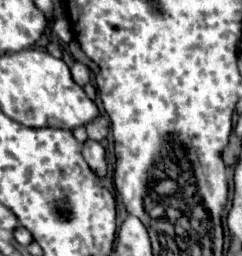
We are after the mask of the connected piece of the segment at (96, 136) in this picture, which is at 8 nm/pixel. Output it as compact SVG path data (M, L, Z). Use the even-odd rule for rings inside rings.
M98 116L98 118L94 118L92 122L86 124L88 138L102 142L102 140L108 136L108 126L110 126L110 120L108 120L106 116Z

